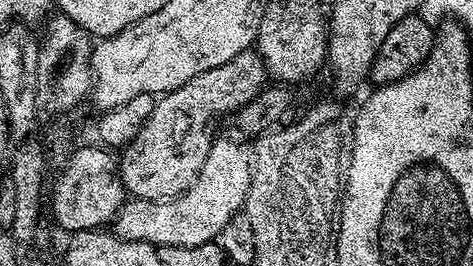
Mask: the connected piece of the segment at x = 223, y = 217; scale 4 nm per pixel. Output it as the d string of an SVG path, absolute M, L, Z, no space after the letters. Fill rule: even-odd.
M215 138L196 181L186 194L174 199L127 198L112 220L113 234L128 241L152 243L157 248L195 247L215 242L224 225L245 208L251 158L252 151L247 144L245 147L234 139Z

